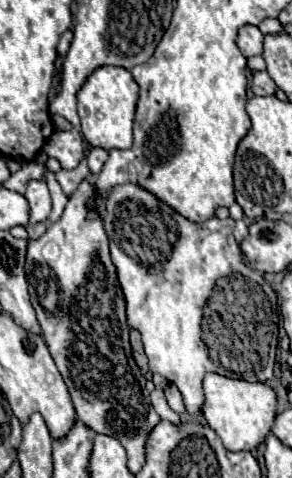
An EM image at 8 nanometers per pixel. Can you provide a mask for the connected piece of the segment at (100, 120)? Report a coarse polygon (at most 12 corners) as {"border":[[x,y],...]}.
{"border":[[98,67],[78,91],[88,145],[126,149],[138,83]]}

